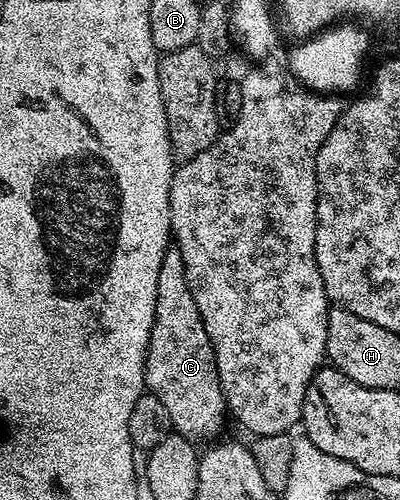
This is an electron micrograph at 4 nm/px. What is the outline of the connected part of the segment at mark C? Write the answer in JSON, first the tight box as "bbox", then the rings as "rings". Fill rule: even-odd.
{"bbox":[144,247,226,443],"rings":[[[175,247],[164,252],[162,267],[158,267],[156,314],[144,356],[144,383],[147,392],[157,396],[166,407],[172,429],[181,437],[196,443],[219,438],[216,436],[224,425],[224,413],[226,417],[224,389],[220,386],[210,335],[206,335],[198,303],[194,303],[194,295],[190,295],[186,283],[186,263],[182,263],[182,255]]]}

